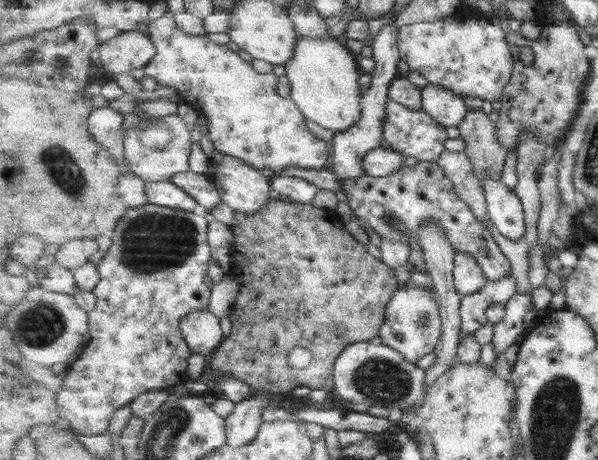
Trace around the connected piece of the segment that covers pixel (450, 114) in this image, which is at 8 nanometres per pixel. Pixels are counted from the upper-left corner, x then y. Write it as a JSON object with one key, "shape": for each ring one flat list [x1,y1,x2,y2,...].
{"shape":[[435,83,422,88,422,97,423,109,446,127,460,125,470,110,464,97]]}

